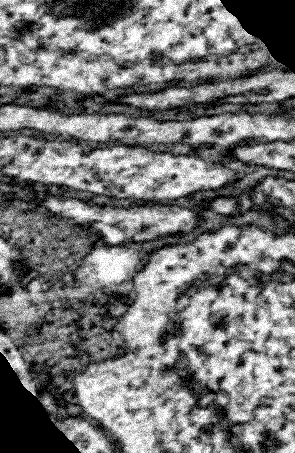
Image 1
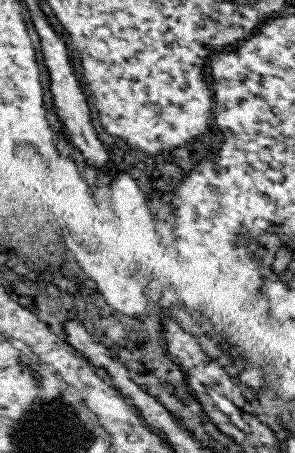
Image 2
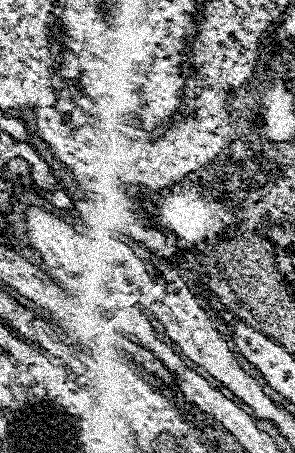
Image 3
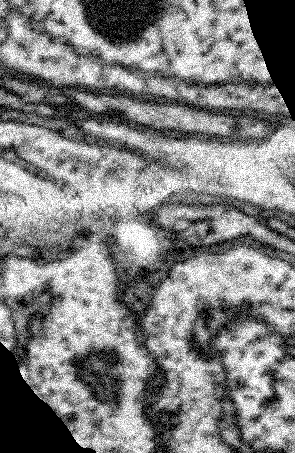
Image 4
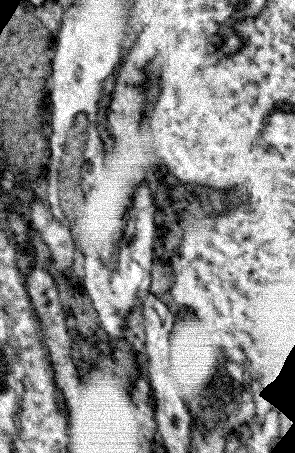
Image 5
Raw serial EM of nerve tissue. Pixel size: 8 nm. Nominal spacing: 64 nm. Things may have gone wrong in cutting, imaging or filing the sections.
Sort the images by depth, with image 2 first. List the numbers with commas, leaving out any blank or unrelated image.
2, 5, 4, 3, 1

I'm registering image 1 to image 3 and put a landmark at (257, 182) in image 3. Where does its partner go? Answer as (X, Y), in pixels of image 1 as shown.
(84, 337)

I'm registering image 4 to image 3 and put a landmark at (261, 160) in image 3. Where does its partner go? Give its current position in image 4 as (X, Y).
(94, 329)

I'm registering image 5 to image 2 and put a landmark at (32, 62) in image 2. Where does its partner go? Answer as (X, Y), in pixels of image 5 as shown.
(132, 31)

